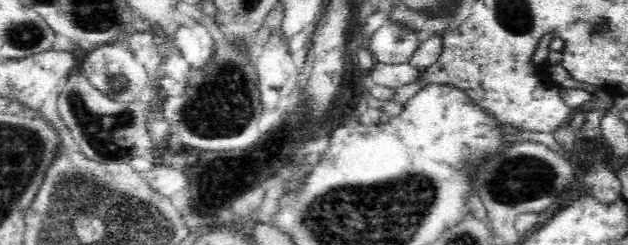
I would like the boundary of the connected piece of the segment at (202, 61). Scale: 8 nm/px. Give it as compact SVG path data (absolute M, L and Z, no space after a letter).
M204 25L181 26L175 35L175 45L192 70L204 70L215 55L214 34Z

